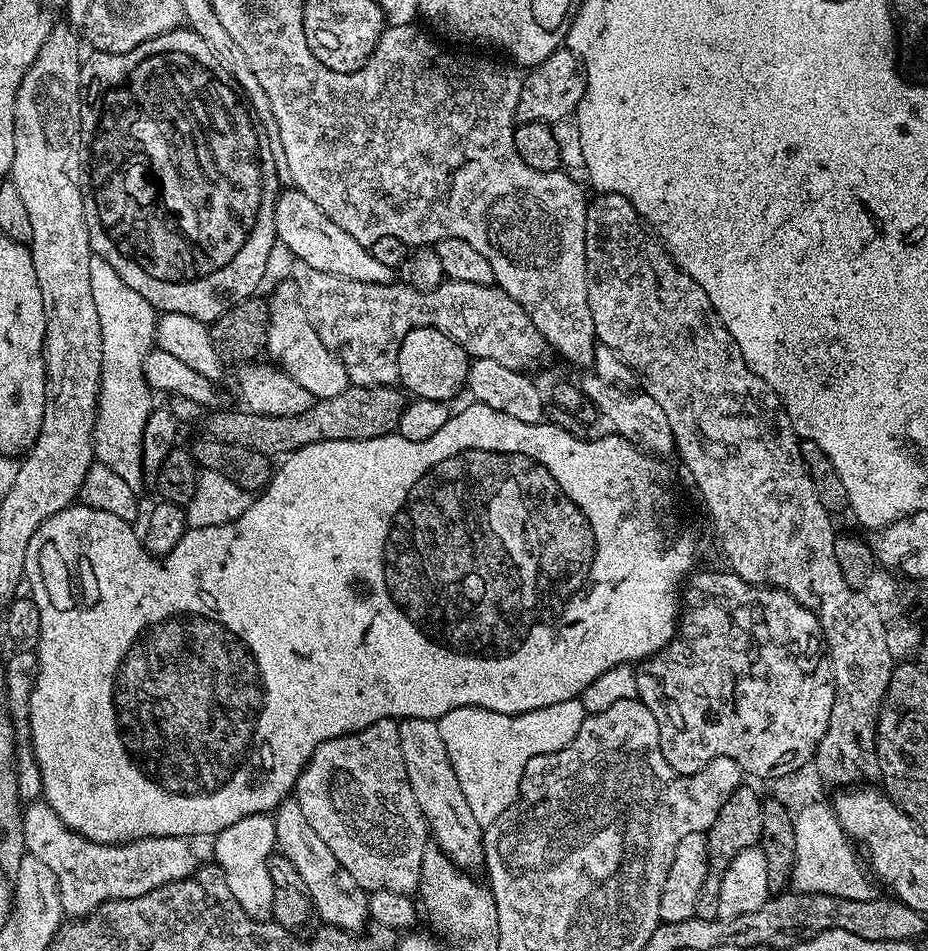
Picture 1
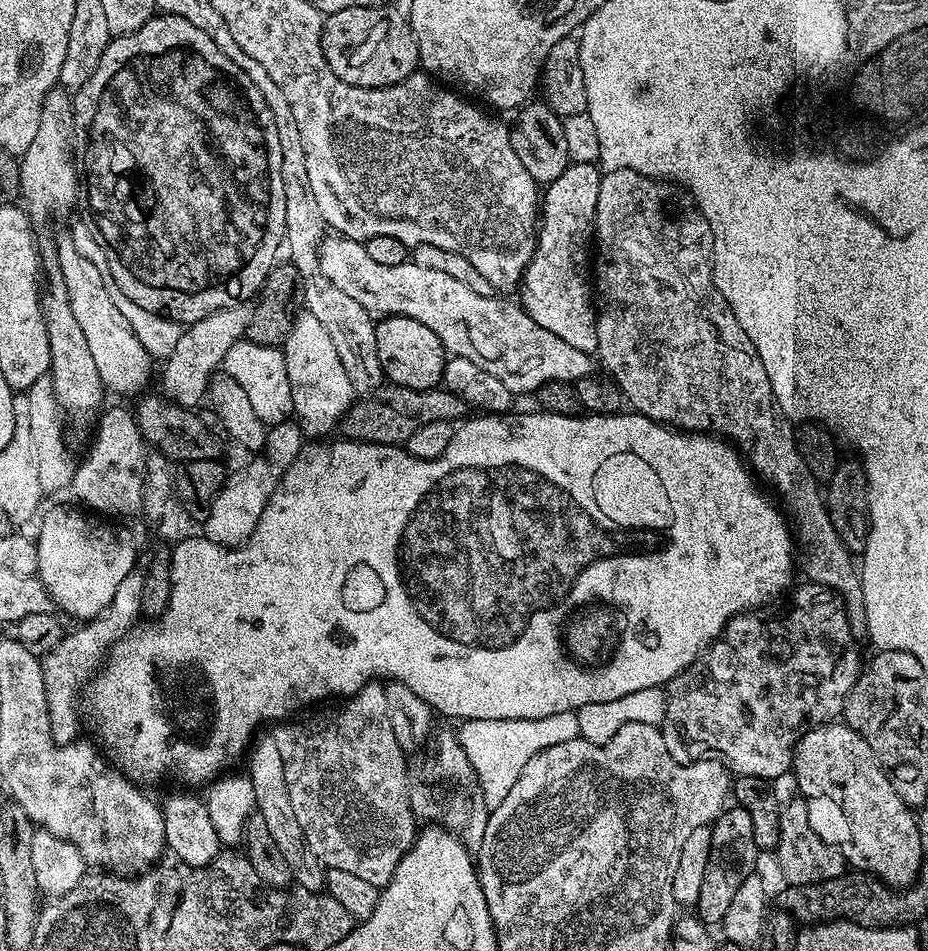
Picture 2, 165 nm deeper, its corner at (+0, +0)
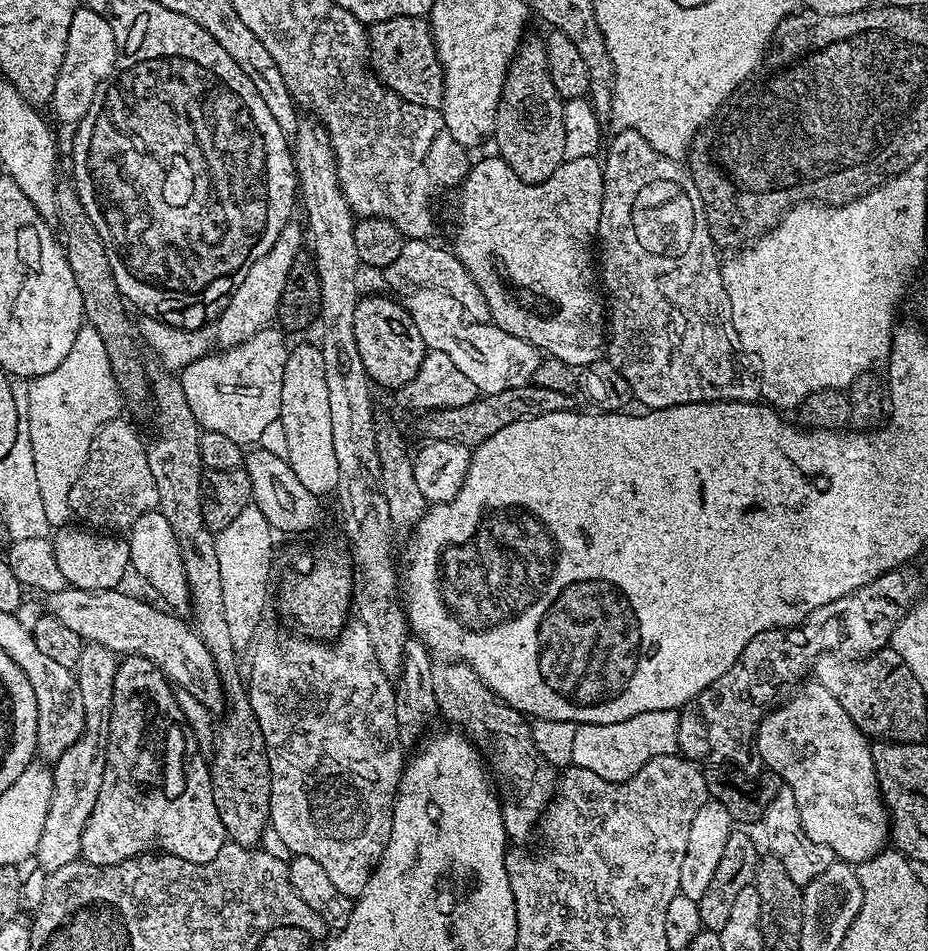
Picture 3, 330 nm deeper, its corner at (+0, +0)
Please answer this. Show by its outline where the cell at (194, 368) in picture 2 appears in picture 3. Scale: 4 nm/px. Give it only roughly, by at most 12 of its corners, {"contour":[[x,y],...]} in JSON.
{"contour":[[290,222],[215,317],[233,348],[276,320],[306,232]]}

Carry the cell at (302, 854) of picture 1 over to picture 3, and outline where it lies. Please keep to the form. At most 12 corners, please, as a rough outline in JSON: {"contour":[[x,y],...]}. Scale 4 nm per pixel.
{"contour":[[66,586],[46,608],[85,642],[150,658],[223,713],[224,683],[187,619],[120,591]]}

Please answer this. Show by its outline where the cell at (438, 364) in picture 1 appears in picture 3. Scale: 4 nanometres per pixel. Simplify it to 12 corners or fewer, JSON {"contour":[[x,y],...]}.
{"contour":[[361,295],[354,342],[373,385],[418,374],[424,339],[399,299]]}

